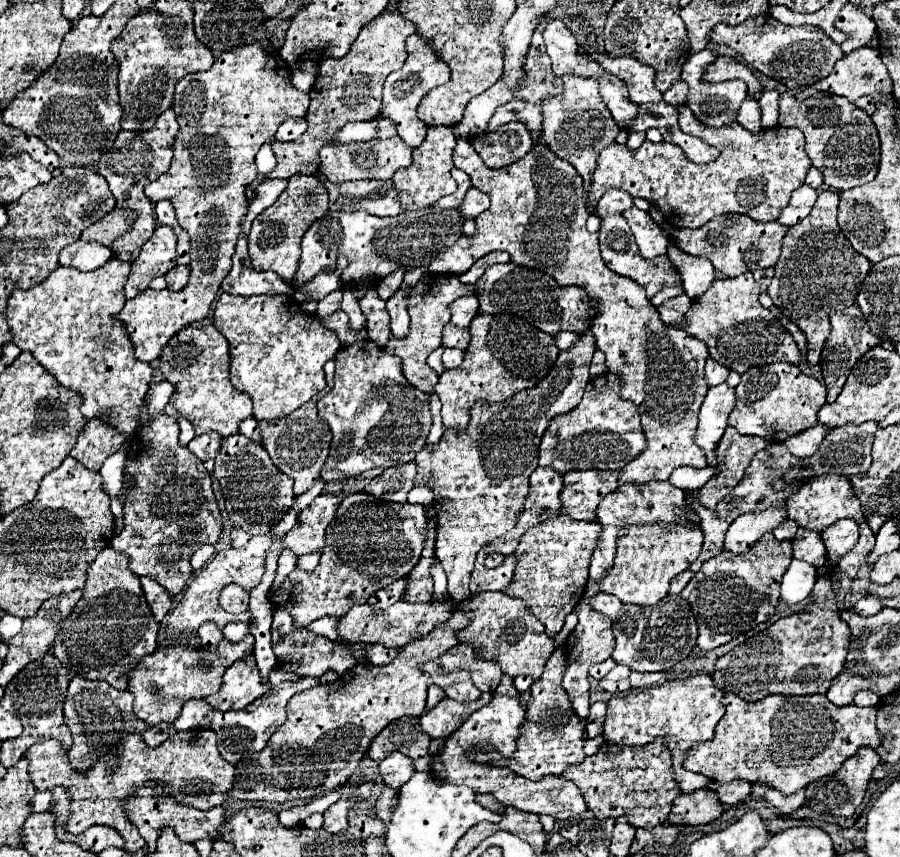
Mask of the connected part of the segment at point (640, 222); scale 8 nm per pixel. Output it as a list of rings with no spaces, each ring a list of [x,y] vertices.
[[[631,207],[625,213],[625,219],[635,235],[643,259],[653,259],[655,255],[665,255],[669,247],[669,235],[661,225],[657,225],[647,211]]]

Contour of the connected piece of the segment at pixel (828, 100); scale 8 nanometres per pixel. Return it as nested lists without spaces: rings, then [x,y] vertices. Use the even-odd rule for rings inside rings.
[[[817,91],[805,101],[785,93],[779,99],[779,107],[779,125],[797,127],[803,131],[807,141],[805,151],[813,167],[823,173],[825,183],[833,191],[847,191],[855,185],[873,181],[879,167],[879,137],[867,111],[859,109],[845,97],[825,95],[823,91]]]

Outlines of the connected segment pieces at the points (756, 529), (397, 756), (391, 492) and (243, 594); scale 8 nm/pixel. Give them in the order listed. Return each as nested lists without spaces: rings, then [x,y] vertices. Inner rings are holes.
[[[769,507],[769,511],[739,515],[725,533],[725,549],[743,553],[753,547],[765,533],[773,531],[787,519],[785,507]]]
[[[393,751],[387,759],[383,759],[379,763],[379,771],[381,771],[383,783],[393,787],[395,791],[415,773],[413,759],[403,755],[403,753],[399,753],[399,751]]]
[[[415,461],[399,463],[395,467],[389,467],[379,477],[371,479],[371,483],[365,487],[365,491],[375,495],[377,499],[383,499],[383,501],[405,503],[407,501],[407,493],[415,485],[413,483],[413,477],[417,475],[415,471],[417,471]]]
[[[223,587],[219,605],[227,613],[245,613],[249,609],[249,593],[241,587]]]

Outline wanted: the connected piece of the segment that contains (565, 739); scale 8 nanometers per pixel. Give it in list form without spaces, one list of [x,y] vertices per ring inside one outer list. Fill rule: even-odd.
[[[557,649],[549,657],[541,679],[533,681],[531,685],[531,699],[527,703],[525,725],[521,727],[521,735],[517,739],[515,757],[503,759],[501,755],[491,753],[491,755],[473,755],[475,761],[507,765],[517,775],[527,777],[531,781],[539,781],[541,775],[561,775],[567,767],[577,765],[585,759],[585,753],[583,753],[583,745],[587,741],[585,723],[573,713],[569,697],[563,689],[563,683],[561,683],[563,669],[565,669],[565,651]]]

